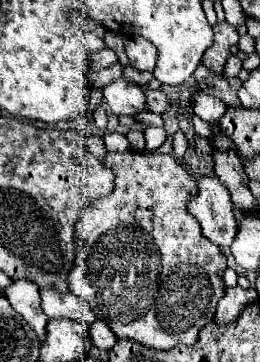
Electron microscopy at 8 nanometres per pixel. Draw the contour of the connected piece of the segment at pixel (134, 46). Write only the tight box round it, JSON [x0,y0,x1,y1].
[124,35,156,71]

